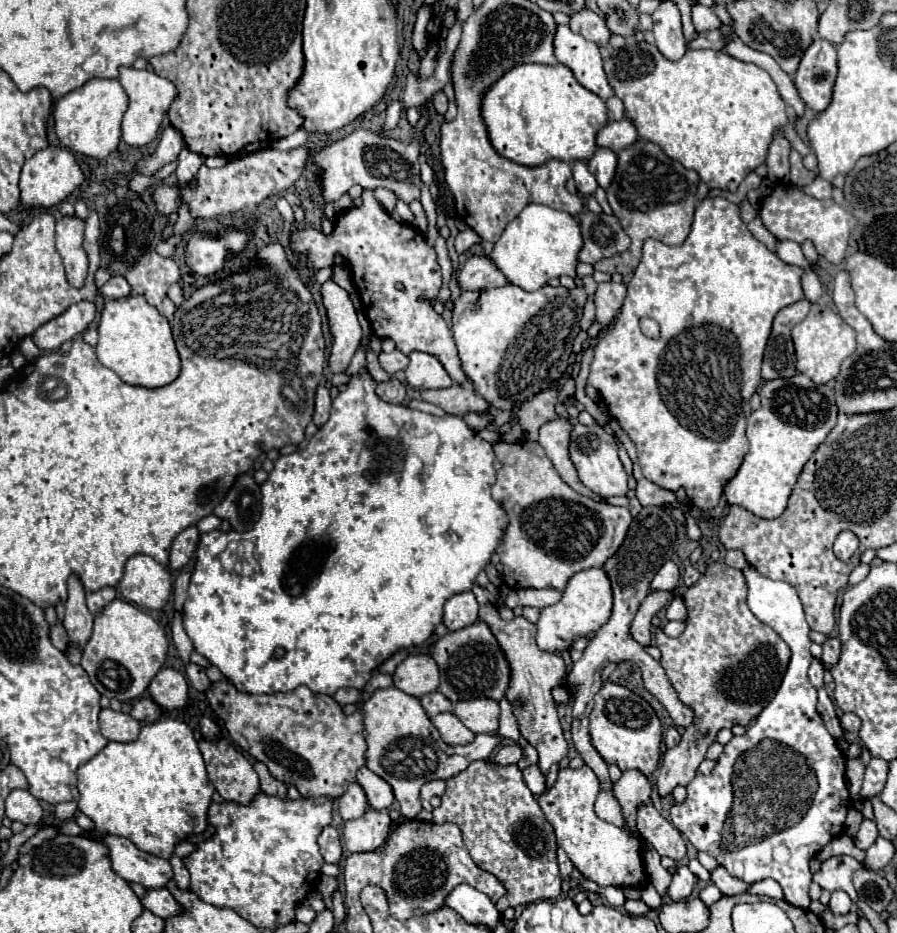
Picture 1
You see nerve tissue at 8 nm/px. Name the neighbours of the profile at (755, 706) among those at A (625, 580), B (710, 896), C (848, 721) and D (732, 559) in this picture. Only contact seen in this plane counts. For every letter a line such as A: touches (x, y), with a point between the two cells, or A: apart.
A: touches (678, 695)
B: apart
C: apart
D: touches (730, 565)

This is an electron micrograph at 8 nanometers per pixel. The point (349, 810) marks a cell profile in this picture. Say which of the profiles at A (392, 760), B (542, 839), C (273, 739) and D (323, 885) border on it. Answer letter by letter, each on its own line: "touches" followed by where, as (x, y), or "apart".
A: apart
B: apart
C: touches (345, 790)
D: apart

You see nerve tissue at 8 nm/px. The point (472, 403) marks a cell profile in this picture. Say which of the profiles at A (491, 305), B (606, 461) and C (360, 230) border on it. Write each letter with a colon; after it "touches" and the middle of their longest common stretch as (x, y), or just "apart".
A: touches (479, 394)
B: apart
C: touches (462, 384)

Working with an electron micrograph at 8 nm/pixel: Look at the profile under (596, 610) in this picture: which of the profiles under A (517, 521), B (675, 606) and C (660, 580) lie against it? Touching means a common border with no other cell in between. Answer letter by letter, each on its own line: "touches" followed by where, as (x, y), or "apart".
A: touches (580, 571)
B: apart
C: apart

